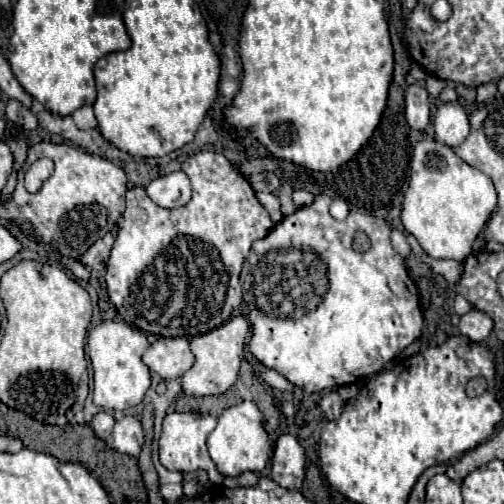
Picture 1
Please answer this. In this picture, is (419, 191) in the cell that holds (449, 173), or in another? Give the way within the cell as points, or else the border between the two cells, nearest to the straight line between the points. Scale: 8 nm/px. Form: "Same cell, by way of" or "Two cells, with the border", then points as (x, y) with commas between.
Same cell, by way of (437, 191)

